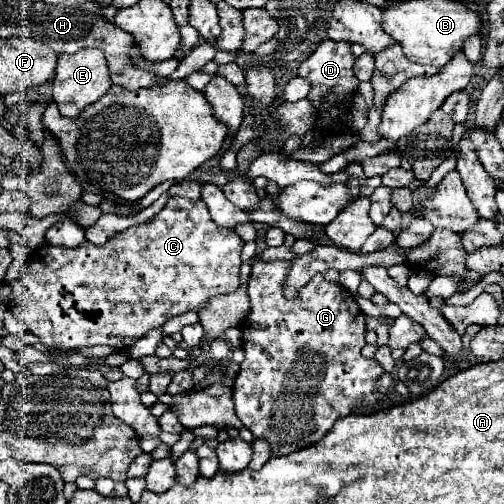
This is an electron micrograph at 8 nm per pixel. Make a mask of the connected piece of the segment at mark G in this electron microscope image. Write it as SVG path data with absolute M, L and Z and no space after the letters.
M256 261L254 263L254 269L252 269L252 275L250 275L250 281L248 281L248 297L250 297L250 313L248 313L248 319L246 323L242 325L242 333L244 333L244 341L242 341L242 347L246 351L246 357L244 361L240 363L240 373L236 375L236 381L234 381L234 411L236 411L236 417L242 421L242 425L246 429L252 431L254 437L264 437L268 439L270 443L270 449L272 449L272 455L288 455L292 451L298 451L298 449L304 449L316 441L320 441L324 437L324 433L334 425L336 419L340 417L346 417L350 413L356 413L356 415L366 415L366 413L374 413L376 407L378 407L378 401L382 401L382 393L376 389L376 381L378 377L384 373L384 369L380 367L380 363L376 359L366 359L362 357L362 347L366 345L364 341L364 333L366 333L366 321L364 321L364 315L354 299L354 295L350 293L348 295L348 289L344 289L340 283L330 283L326 281L322 275L314 275L312 281L300 291L300 295L296 299L286 299L284 293L282 293L282 283L286 279L286 273L290 269L290 261L270 261L270 263L264 263L264 261Z

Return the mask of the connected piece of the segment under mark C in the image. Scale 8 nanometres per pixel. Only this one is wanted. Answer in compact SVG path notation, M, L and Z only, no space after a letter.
M170 197L168 203L164 205L164 209L154 215L150 221L142 223L142 225L134 225L128 227L126 231L120 231L119 234L108 240L103 245L94 245L90 241L84 241L80 247L56 247L56 245L40 245L38 249L30 251L28 261L26 261L26 271L22 273L22 277L18 281L12 283L12 297L8 301L8 309L16 315L16 319L28 329L32 331L46 347L60 347L60 349L76 349L76 347L86 347L86 345L110 345L116 351L128 349L130 345L134 345L140 337L146 335L148 329L152 327L162 327L170 317L176 317L180 313L186 311L198 311L210 297L222 295L222 293L232 293L236 291L236 287L240 285L240 253L242 253L244 241L236 235L234 229L222 229L220 225L214 225L214 221L210 219L210 213L206 209L206 203L202 199L198 201L190 201L184 197Z

